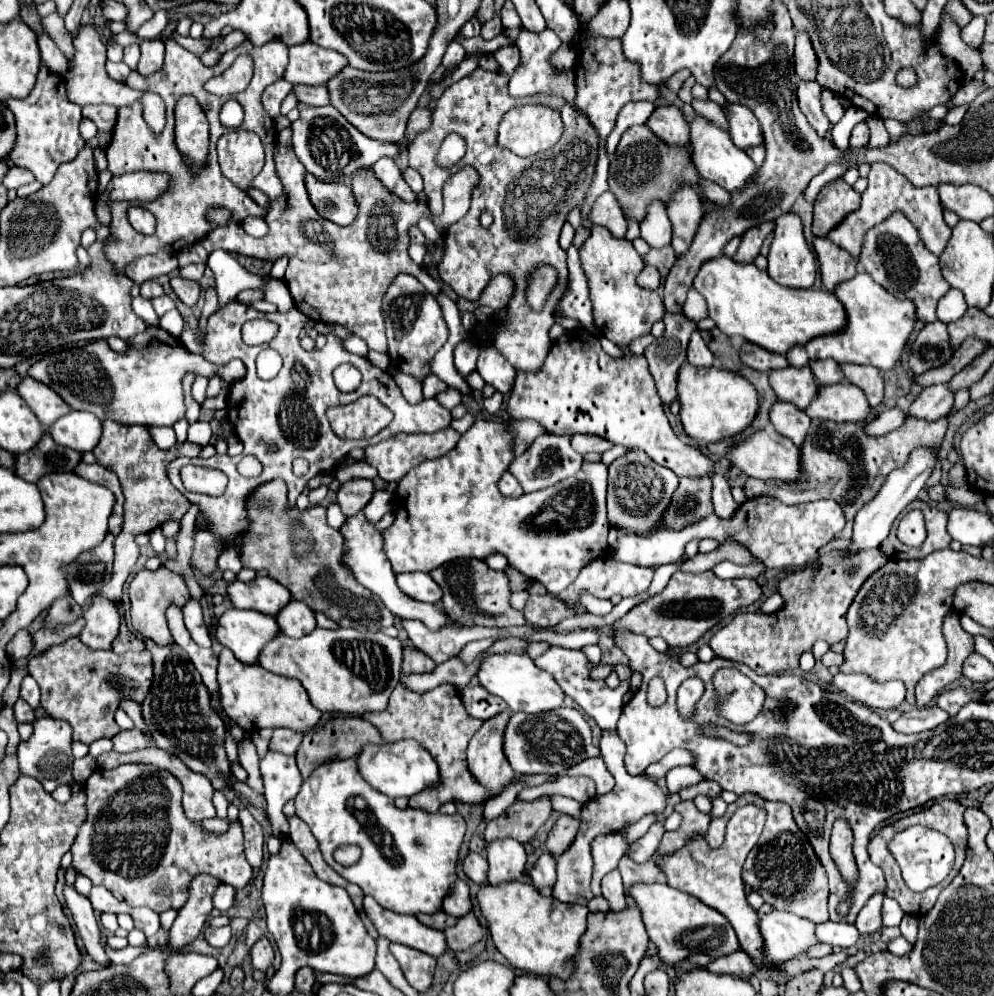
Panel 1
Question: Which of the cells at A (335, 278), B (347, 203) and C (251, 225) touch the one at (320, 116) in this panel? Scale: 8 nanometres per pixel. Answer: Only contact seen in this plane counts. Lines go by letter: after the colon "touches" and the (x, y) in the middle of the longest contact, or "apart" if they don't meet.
A: touches (298, 159)
B: touches (322, 179)
C: apart

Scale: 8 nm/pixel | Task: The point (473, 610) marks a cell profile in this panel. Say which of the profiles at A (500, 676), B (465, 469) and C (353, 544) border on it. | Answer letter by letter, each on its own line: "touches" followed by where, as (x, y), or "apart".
A: apart
B: touches (456, 559)
C: touches (446, 613)

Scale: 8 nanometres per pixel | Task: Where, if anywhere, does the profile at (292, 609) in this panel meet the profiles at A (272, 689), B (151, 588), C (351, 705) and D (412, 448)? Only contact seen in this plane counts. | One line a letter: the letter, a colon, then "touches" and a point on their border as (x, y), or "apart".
A: apart
B: apart
C: touches (296, 637)
D: apart

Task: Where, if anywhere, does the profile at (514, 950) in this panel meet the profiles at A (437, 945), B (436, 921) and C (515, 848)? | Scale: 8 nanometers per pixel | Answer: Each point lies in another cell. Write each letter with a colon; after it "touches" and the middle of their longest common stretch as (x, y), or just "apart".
A: apart
B: apart
C: touches (502, 882)

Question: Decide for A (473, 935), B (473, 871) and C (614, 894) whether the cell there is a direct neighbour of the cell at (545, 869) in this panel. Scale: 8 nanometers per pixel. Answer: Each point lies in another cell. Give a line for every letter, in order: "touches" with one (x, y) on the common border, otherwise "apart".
A: apart
B: apart
C: apart

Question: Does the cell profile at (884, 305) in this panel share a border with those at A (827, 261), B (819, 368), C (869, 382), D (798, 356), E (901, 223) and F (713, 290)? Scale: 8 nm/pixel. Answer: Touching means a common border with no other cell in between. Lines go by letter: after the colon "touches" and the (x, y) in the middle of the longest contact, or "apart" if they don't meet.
A: touches (846, 279)
B: touches (825, 358)
C: touches (862, 364)
D: touches (806, 352)
E: touches (889, 291)
F: touches (834, 331)

